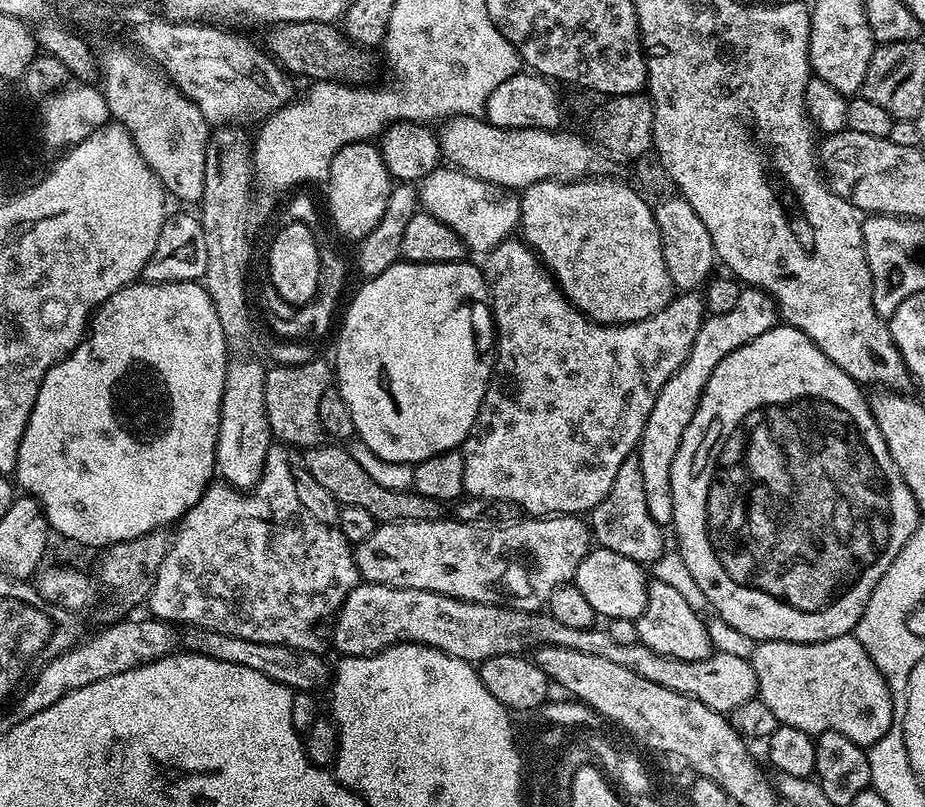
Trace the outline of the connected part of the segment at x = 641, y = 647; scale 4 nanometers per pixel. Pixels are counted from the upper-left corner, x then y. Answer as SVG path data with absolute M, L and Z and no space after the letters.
M361 582L357 584L354 590L350 590L350 594L346 598L346 602L340 607L340 611L336 613L334 619L331 621L330 627L332 627L332 640L330 636L330 644L333 644L337 648L337 653L340 656L372 656L376 652L380 652L384 648L389 648L395 644L425 644L431 648L437 648L442 650L446 654L450 654L454 658L462 658L469 662L483 662L489 660L491 656L501 656L502 654L510 654L515 656L525 651L524 647L528 647L529 650L535 650L541 646L566 646L566 650L582 650L582 654L594 654L594 658L606 658L606 662L614 662L618 666L625 666L627 670L634 670L640 677L649 678L652 682L657 682L659 686L666 686L667 689L674 690L676 694L684 693L687 696L694 697L700 704L710 706L712 712L723 712L730 714L734 709L743 704L746 701L753 700L759 693L757 686L757 674L753 670L753 666L750 660L740 658L740 656L733 656L722 652L713 653L704 660L682 660L682 659L670 659L668 656L658 655L656 651L650 650L642 643L636 643L634 645L623 645L620 639L615 635L612 636L608 632L603 632L600 626L595 628L587 628L586 630L577 630L571 626L566 626L562 622L558 622L558 618L547 614L541 614L536 610L521 610L513 608L511 606L505 606L503 603L497 602L495 604L479 604L473 600L459 600L453 596L443 596L437 592L431 592L430 590L410 590L409 588L391 588L385 584L370 584L367 582Z

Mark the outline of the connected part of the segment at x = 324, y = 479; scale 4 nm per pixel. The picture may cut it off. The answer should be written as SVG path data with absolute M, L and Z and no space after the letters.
M325 442L318 448L303 449L304 468L313 484L323 490L337 505L362 506L380 524L405 524L438 520L445 515L445 505L439 500L431 500L415 490L389 490L386 486L374 482L358 462L348 453L347 447L336 442Z

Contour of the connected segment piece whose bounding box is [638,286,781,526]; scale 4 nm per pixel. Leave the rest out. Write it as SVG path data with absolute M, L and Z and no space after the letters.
M741 287L740 297L730 314L708 316L698 330L698 338L694 338L694 346L682 362L682 366L662 386L658 398L654 402L654 410L650 410L650 418L642 430L642 438L638 445L638 455L642 466L642 482L646 489L646 506L650 509L650 518L661 526L671 525L674 514L674 494L672 493L672 467L674 458L678 458L678 450L682 446L682 438L686 434L686 426L694 418L700 405L702 394L710 382L710 374L726 358L726 354L739 352L742 346L754 342L754 338L764 336L766 330L777 327L781 319L780 310L772 295L761 288Z

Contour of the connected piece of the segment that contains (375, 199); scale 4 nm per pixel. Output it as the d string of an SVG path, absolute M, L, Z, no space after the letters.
M357 142L342 146L330 162L326 181L328 187L328 212L332 215L332 224L348 240L359 242L364 239L378 218L386 211L386 198L390 198L394 181L382 162L379 147L372 142Z

